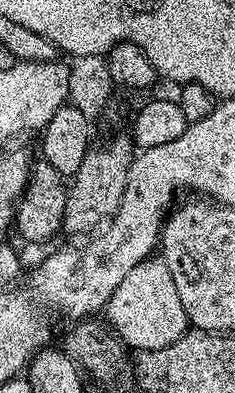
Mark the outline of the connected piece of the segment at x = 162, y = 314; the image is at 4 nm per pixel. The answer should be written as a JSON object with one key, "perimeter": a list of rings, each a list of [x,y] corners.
{"perimeter":[[[145,260],[130,268],[126,280],[114,288],[114,296],[110,296],[106,307],[108,325],[125,347],[136,352],[166,348],[168,343],[183,336],[190,326],[182,308],[182,300],[178,300],[178,288],[174,288],[174,276],[170,276],[170,268],[166,268],[162,260],[152,261]]]}

